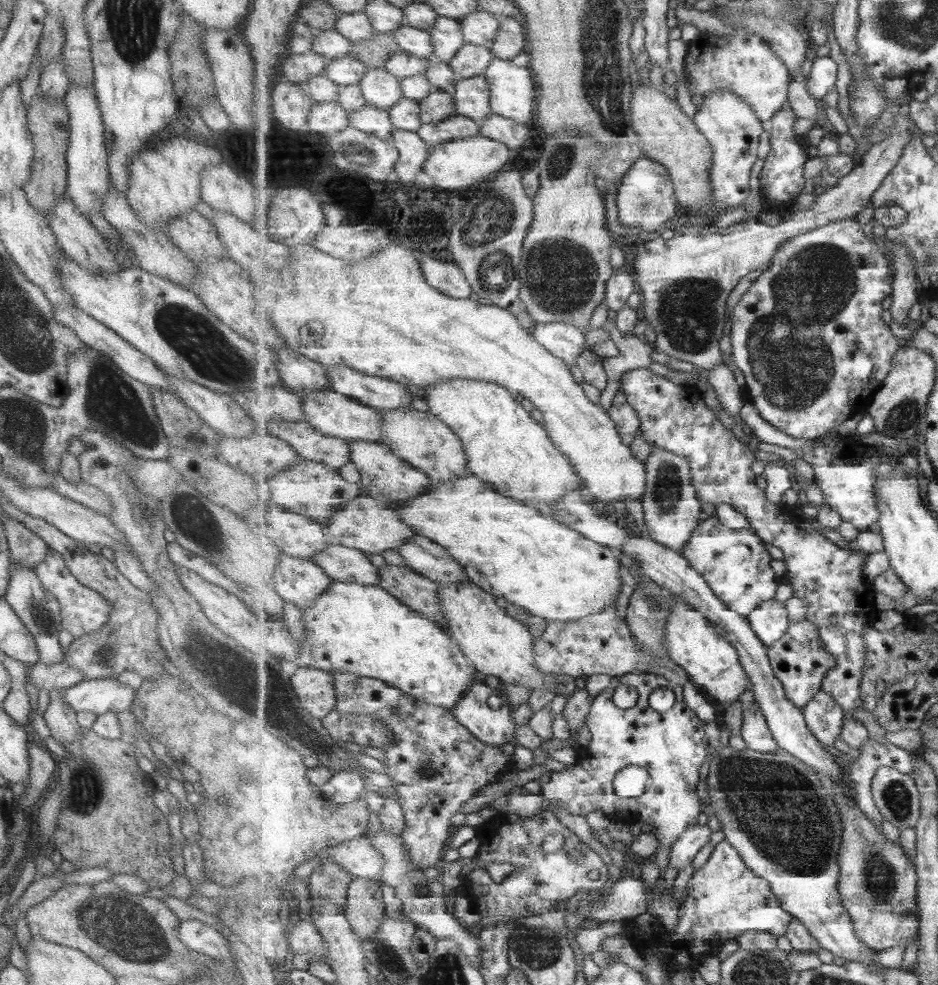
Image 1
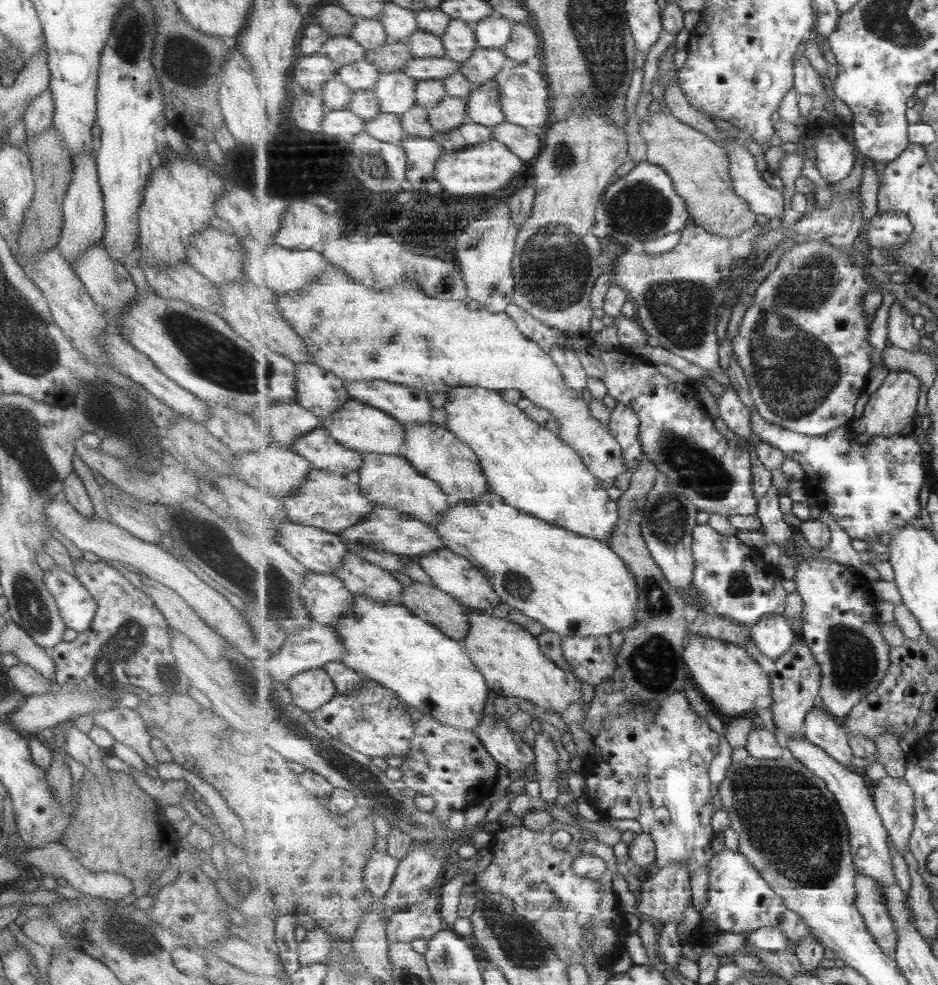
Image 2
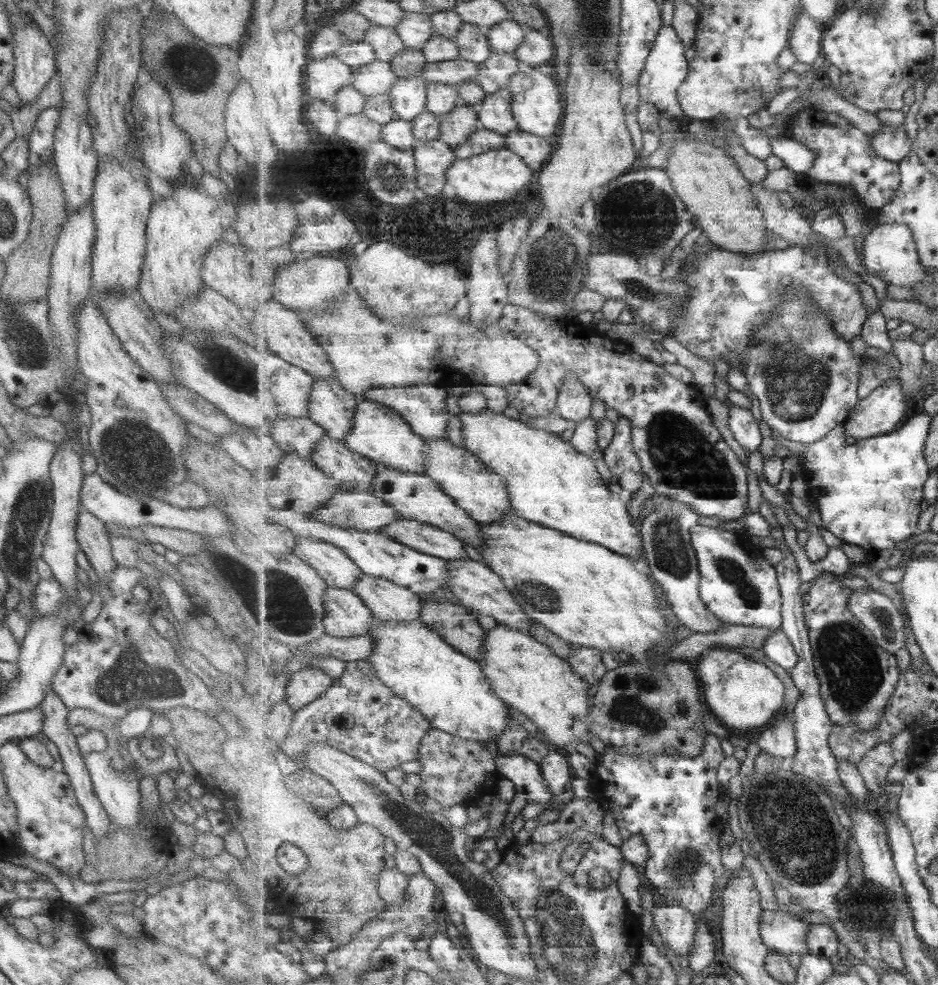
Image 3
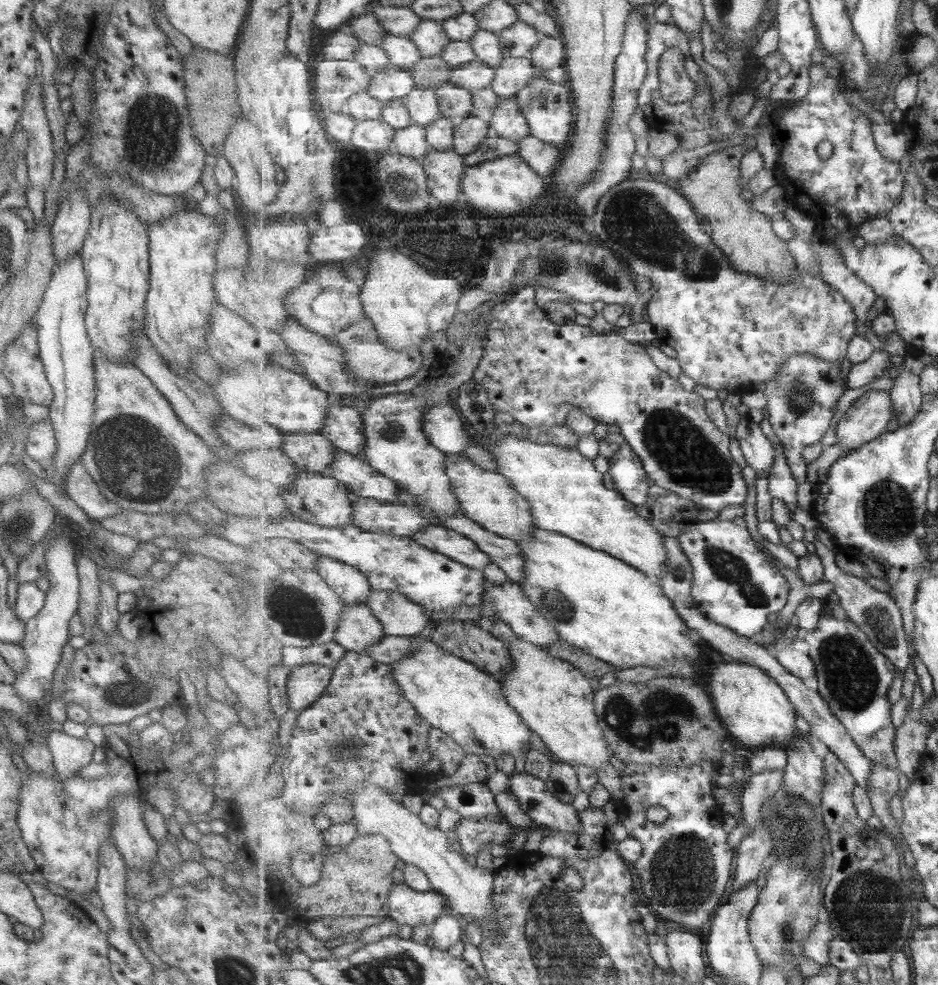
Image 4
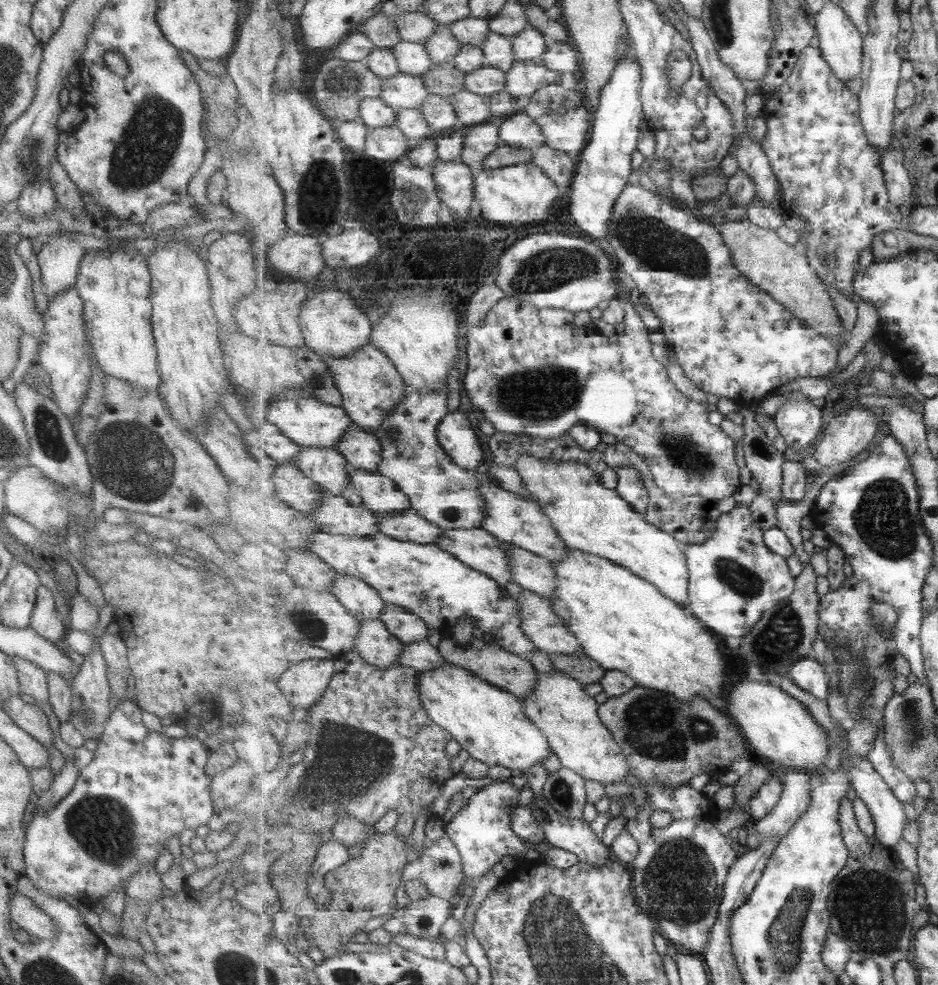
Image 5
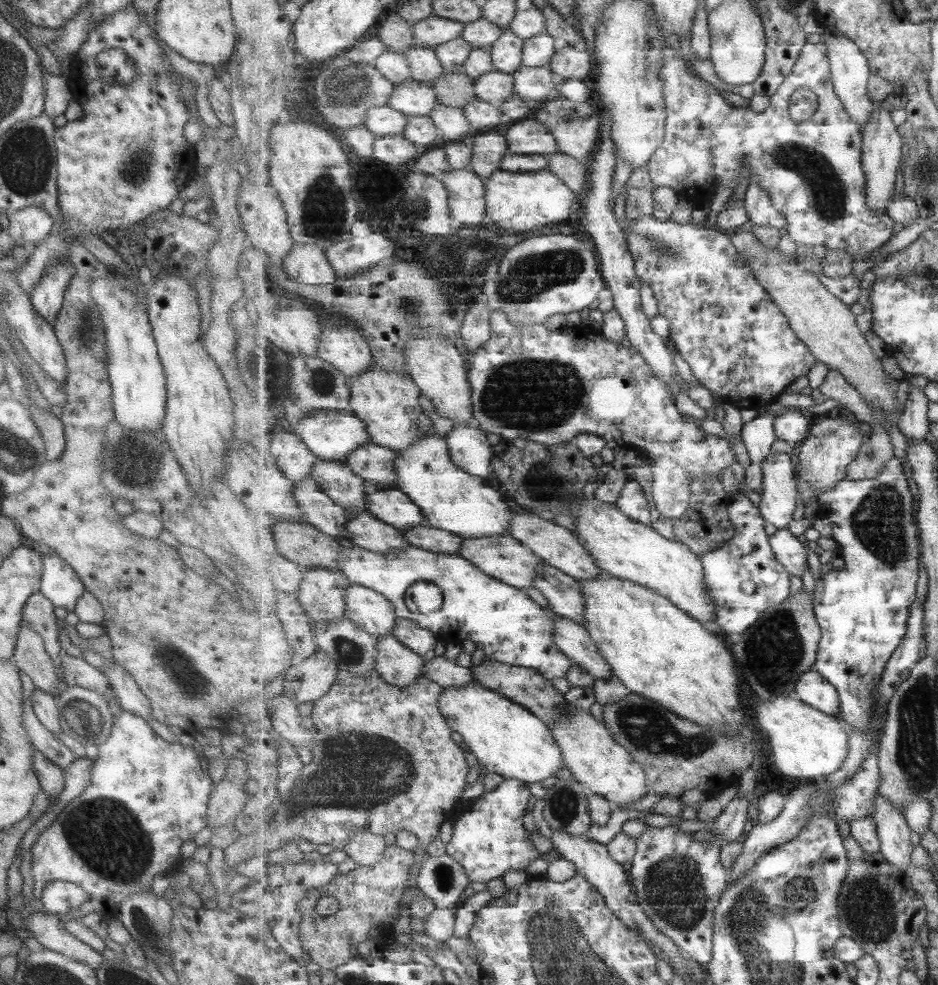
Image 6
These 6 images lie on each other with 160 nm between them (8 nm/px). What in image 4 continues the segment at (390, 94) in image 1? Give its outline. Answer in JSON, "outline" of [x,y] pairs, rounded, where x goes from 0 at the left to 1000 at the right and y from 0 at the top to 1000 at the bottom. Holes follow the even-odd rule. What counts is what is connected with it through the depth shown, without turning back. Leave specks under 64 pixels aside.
{"outline":[[[445,87],[432,102],[434,102],[433,107],[441,124],[449,128],[459,128],[473,118],[467,93],[462,90],[451,90]]]}

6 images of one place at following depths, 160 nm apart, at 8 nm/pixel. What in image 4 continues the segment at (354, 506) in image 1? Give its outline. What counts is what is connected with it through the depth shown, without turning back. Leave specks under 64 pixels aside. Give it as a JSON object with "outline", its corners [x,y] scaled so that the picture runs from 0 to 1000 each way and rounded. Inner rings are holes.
{"outline":[[[458,533],[436,546],[442,548],[445,552],[452,553],[453,556],[461,557],[462,560],[497,573],[500,577],[511,579],[519,577],[526,571],[517,560],[513,560],[509,556],[509,552],[504,551],[504,548],[500,548],[498,544],[485,539],[485,537]]]}

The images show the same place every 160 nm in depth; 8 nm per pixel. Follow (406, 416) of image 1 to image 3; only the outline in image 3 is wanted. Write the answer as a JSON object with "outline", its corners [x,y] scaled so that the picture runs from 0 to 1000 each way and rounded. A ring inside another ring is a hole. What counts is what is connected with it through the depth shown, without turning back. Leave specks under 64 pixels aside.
{"outline":[[[477,445],[456,448],[456,464],[453,481],[462,485],[470,496],[485,506],[486,512],[494,516],[501,526],[515,533],[526,533],[538,527],[538,521],[546,517],[541,491],[532,481],[525,479],[507,460],[497,454],[484,453]]]}

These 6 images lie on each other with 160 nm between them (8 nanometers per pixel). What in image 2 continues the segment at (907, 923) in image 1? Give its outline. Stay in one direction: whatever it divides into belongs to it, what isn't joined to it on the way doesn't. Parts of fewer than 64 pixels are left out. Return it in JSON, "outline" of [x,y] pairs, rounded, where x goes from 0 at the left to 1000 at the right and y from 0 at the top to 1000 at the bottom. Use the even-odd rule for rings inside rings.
{"outline":[[[914,883],[913,903],[913,919],[925,938],[926,946],[941,965],[954,972],[958,946],[955,943],[955,935],[948,926],[946,910],[942,910],[942,906],[930,889],[923,889],[917,883]]]}

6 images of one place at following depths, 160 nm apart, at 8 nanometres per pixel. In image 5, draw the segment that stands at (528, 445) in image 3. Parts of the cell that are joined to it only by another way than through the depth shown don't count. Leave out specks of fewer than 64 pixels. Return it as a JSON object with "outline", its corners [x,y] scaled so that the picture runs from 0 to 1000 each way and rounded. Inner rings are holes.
{"outline":[[[557,463],[548,477],[557,485],[560,497],[575,510],[587,526],[590,535],[609,558],[617,558],[654,570],[687,586],[725,614],[735,609],[736,581],[728,552],[694,533],[688,523],[679,521],[657,497],[642,493],[639,481],[620,469],[575,467]]]}

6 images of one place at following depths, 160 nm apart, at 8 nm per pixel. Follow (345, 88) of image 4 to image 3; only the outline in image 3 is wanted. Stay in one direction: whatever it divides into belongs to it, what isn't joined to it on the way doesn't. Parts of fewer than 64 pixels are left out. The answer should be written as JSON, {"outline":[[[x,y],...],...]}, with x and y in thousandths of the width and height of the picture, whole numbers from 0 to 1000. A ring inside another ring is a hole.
{"outline":[[[357,57],[332,62],[325,73],[327,98],[356,103],[364,89],[376,85],[376,73],[376,69],[366,65]]]}

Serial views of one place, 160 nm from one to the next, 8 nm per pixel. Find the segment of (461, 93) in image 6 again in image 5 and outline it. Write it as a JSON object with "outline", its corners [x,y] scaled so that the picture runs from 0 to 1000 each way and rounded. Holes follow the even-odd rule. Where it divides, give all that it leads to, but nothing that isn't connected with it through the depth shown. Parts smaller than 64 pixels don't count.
{"outline":[[[483,64],[464,65],[453,78],[453,88],[458,95],[473,96],[480,99],[496,90],[496,75],[489,72]]]}

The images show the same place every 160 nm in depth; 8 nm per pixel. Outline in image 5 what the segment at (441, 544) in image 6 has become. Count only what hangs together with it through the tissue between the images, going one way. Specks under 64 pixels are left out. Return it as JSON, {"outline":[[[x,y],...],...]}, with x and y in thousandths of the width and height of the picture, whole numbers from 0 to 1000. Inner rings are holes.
{"outline":[[[440,516],[404,525],[405,541],[421,545],[422,548],[439,549],[443,552],[468,551],[473,537],[449,525]]]}

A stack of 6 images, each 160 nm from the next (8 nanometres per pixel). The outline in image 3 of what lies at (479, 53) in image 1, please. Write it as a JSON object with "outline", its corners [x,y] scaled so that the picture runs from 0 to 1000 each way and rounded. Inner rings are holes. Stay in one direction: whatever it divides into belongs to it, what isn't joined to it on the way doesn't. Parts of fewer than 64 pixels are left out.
{"outline":[[[525,52],[521,60],[511,66],[509,83],[520,93],[543,89],[545,80],[559,69],[549,55]]]}

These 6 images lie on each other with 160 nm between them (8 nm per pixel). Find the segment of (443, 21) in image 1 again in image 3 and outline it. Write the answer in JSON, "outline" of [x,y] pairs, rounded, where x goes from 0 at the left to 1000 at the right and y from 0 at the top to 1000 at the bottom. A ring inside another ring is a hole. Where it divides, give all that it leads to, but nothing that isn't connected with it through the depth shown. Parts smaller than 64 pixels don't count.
{"outline":[[[503,23],[491,26],[491,34],[485,39],[489,46],[490,60],[497,60],[513,66],[521,60],[525,53],[521,45],[520,30]]]}

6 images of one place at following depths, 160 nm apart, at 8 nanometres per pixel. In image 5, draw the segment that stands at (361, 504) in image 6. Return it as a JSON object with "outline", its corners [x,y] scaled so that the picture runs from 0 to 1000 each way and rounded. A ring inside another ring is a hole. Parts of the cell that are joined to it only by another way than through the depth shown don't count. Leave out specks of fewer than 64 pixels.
{"outline":[[[323,453],[316,472],[328,485],[338,489],[346,501],[365,503],[368,499],[368,495],[370,495],[370,490],[373,489],[373,471],[359,456]]]}

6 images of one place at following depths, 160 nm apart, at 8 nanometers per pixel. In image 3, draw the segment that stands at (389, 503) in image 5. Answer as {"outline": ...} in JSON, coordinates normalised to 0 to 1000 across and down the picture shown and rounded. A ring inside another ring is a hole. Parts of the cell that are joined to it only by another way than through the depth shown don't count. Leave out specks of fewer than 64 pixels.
{"outline":[[[346,442],[334,458],[339,475],[361,489],[378,489],[382,495],[398,501],[403,470],[375,458],[367,448]]]}

